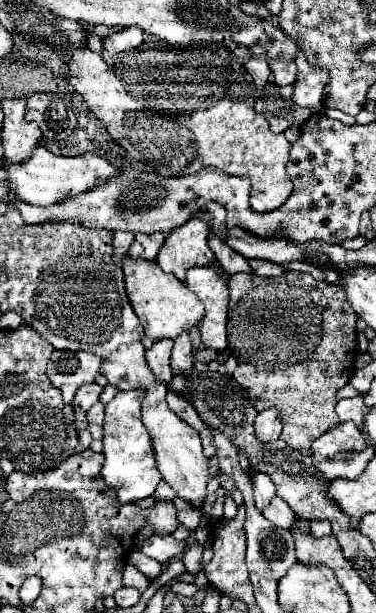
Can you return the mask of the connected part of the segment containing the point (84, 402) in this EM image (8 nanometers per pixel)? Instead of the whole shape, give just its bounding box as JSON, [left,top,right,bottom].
[74,382,104,412]

